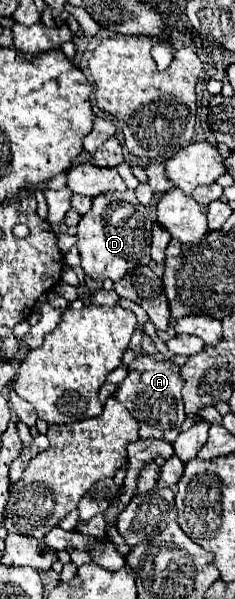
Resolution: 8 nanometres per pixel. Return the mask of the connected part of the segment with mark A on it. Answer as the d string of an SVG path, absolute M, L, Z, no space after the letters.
M142 353L144 357L136 357L134 363L130 363L130 371L128 371L128 377L118 385L118 391L114 393L114 397L118 401L122 401L122 405L136 417L136 421L140 423L140 439L162 439L162 435L168 431L168 429L178 429L186 415L184 415L184 407L182 407L182 379L180 379L180 367L176 363L172 363L170 359L166 361L156 361L152 355L146 357L146 353Z

